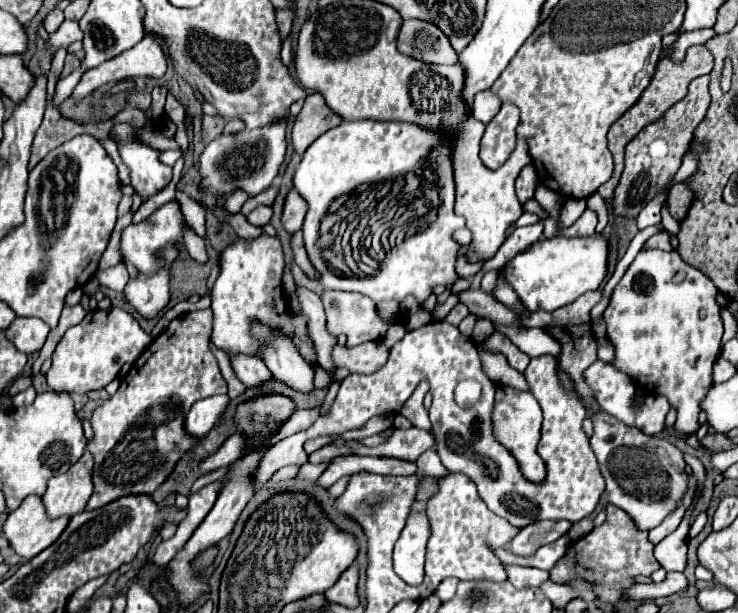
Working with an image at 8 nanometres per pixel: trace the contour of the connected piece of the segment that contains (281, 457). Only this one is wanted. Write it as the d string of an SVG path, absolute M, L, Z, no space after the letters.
M291 437L275 443L271 451L263 455L259 461L259 467L253 473L253 483L255 487L263 487L275 471L287 465L303 465L307 463L307 455L303 451L303 443L291 443Z

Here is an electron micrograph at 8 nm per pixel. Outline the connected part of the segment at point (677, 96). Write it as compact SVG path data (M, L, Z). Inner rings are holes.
M693 45L688 49L685 59L683 61L671 61L667 57L663 57L659 63L657 63L657 71L655 71L655 77L651 81L651 85L647 87L647 91L641 95L639 103L635 103L635 107L631 107L631 111L627 111L619 121L615 121L609 129L609 151L613 153L613 161L615 161L615 171L609 181L601 185L597 192L605 199L612 199L614 195L614 189L621 179L621 173L623 173L623 153L625 153L625 145L629 141L633 141L639 131L643 127L647 127L649 123L655 123L659 121L675 103L679 103L685 95L687 95L687 87L689 83L699 77L699 75L705 75L713 69L713 55L704 45Z

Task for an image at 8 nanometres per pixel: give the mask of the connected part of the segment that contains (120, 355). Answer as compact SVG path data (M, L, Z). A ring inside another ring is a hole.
M119 307L95 311L83 323L65 331L51 357L53 363L47 371L47 383L53 391L67 393L89 393L103 389L117 377L121 367L125 363L133 363L149 343L151 335L147 335L127 311Z

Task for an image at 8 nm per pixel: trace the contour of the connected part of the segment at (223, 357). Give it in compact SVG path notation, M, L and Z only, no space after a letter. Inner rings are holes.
M211 341L210 347L212 353L216 356L221 374L227 383L227 395L230 399L238 397L244 392L245 386L241 383L240 380L238 380L237 376L235 375L227 354L222 349L215 347L215 345L213 345Z

